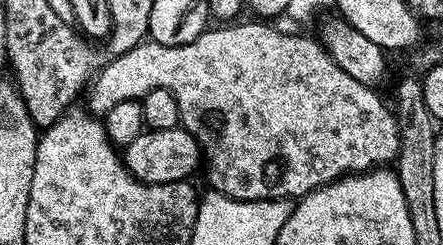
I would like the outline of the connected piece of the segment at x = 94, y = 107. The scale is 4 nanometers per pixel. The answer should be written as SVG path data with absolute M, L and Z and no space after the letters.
M247 19L239 20L237 23L226 23L221 27L207 28L206 32L201 33L196 39L192 39L192 43L184 43L183 45L177 45L176 47L168 47L167 45L161 45L152 40L145 40L139 43L136 47L132 47L132 51L124 51L124 55L119 57L112 57L107 60L106 64L98 70L96 76L93 78L92 84L89 86L88 94L90 93L90 109L89 112L94 115L105 115L110 112L112 107L116 106L116 103L123 103L125 100L137 101L144 95L148 95L148 91L156 91L157 89L163 89L164 91L172 91L172 95L176 95L176 107L180 107L180 125L181 128L187 129L192 136L196 139L201 156L204 158L204 169L206 165L206 177L210 180L209 188L216 192L223 193L226 196L230 196L232 200L280 200L282 198L301 199L306 194L311 193L313 189L319 189L322 185L331 185L333 181L338 180L343 175L349 175L351 173L364 173L367 169L373 169L375 167L386 167L391 164L397 158L398 155L398 118L394 116L391 106L386 105L378 98L379 94L375 90L370 89L364 83L356 83L356 79L352 79L352 75L348 75L348 71L340 71L340 67L336 67L336 63L328 55L328 51L322 46L321 40L315 39L314 41L310 37L301 37L298 33L285 33L282 29L273 29L273 24L267 23L262 19Z

